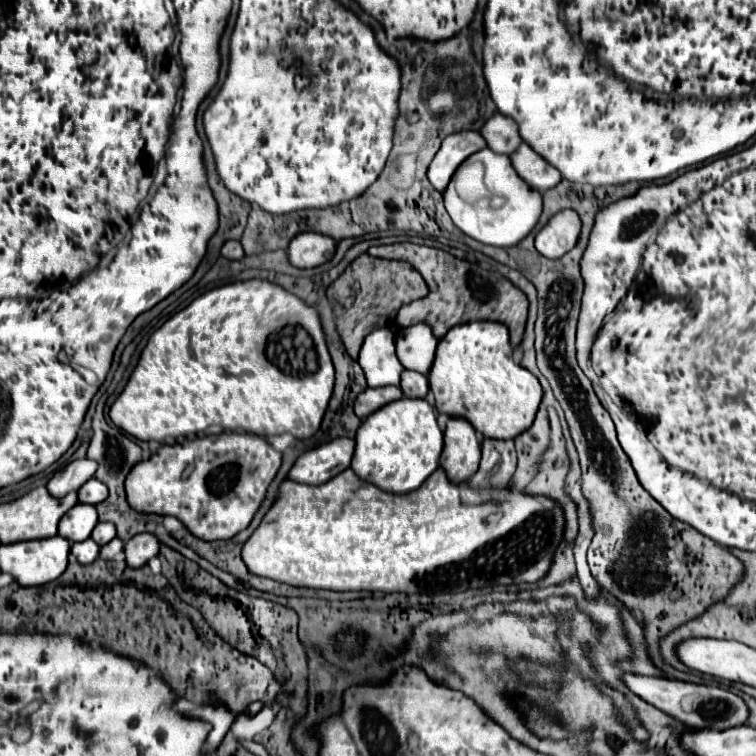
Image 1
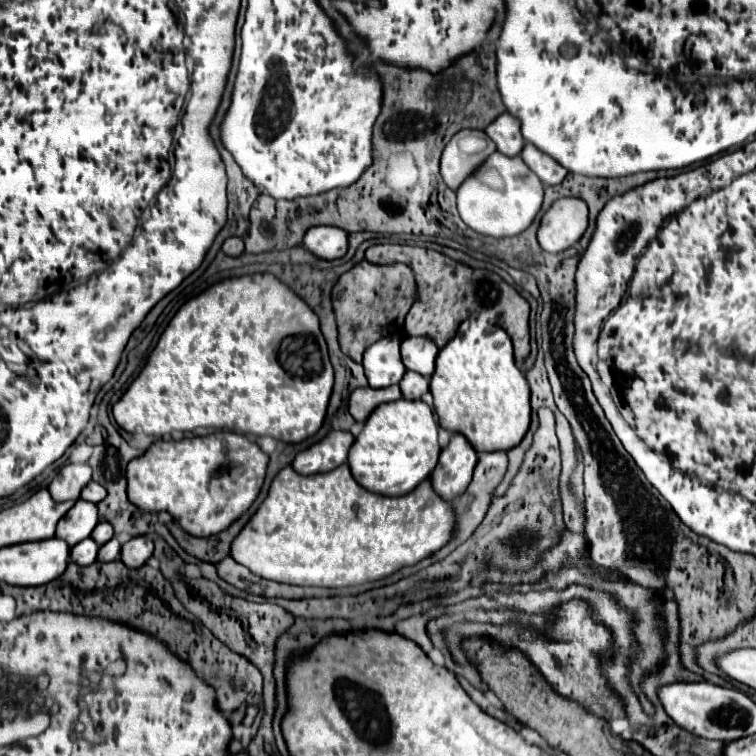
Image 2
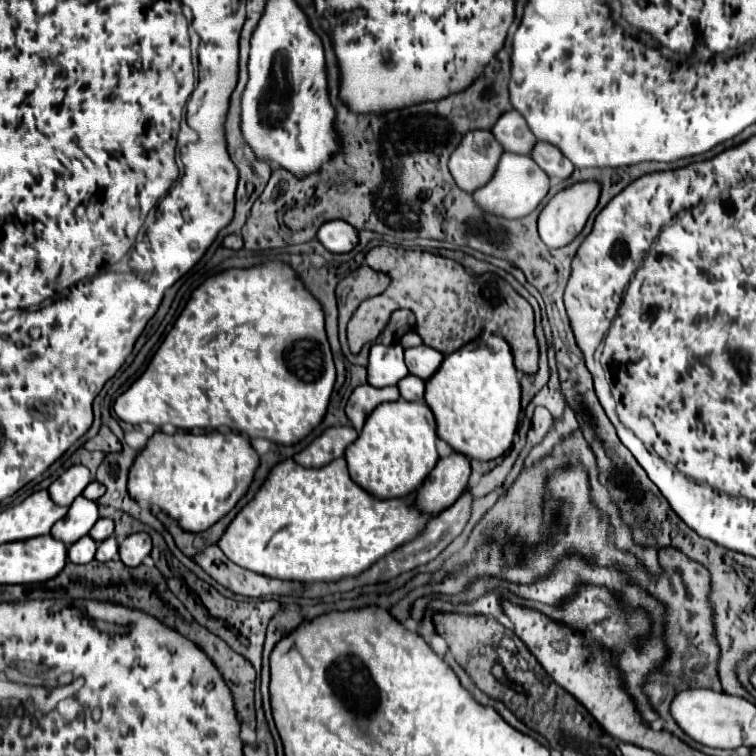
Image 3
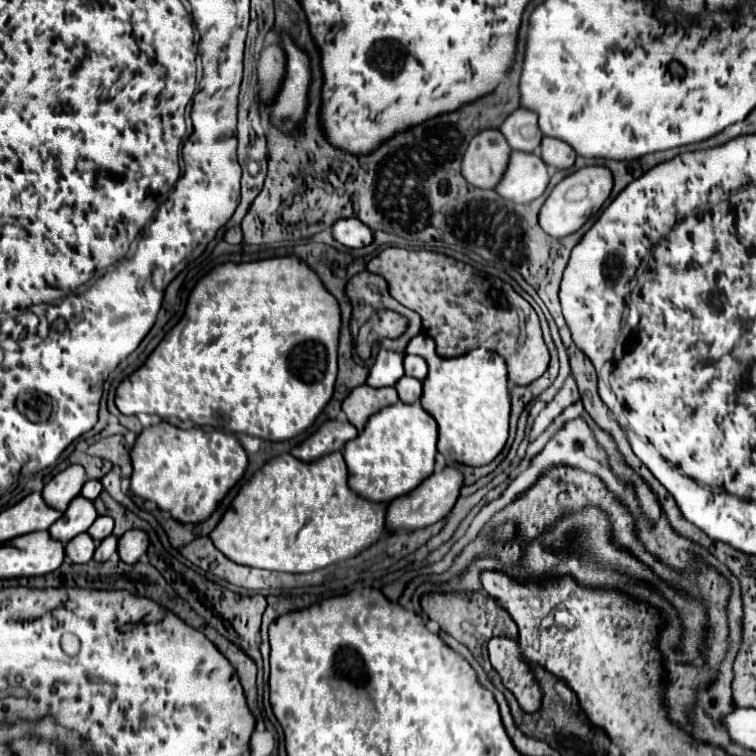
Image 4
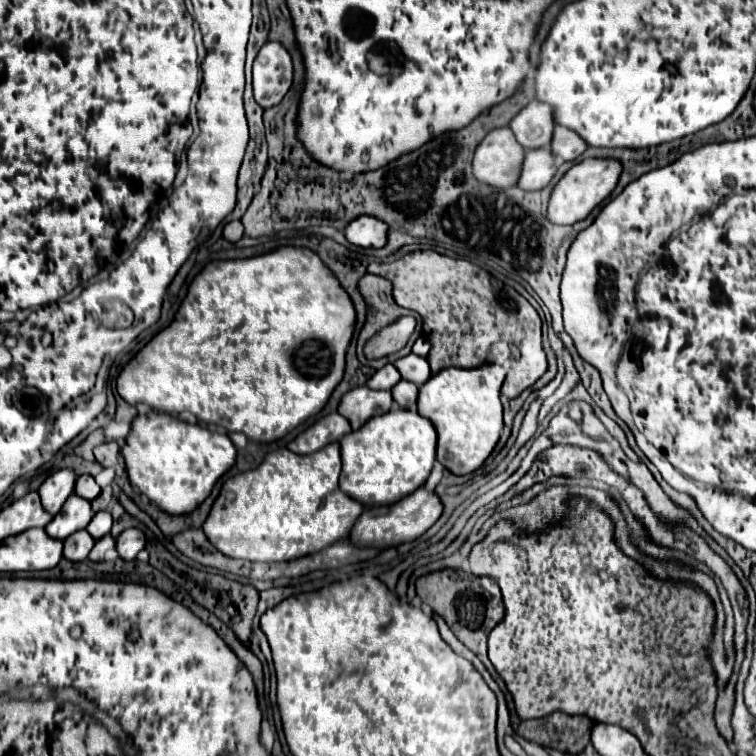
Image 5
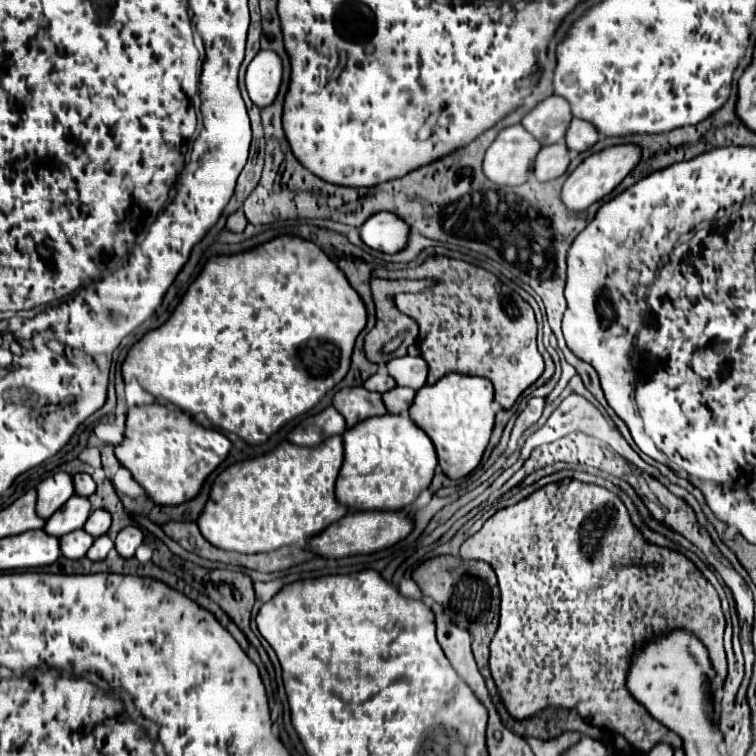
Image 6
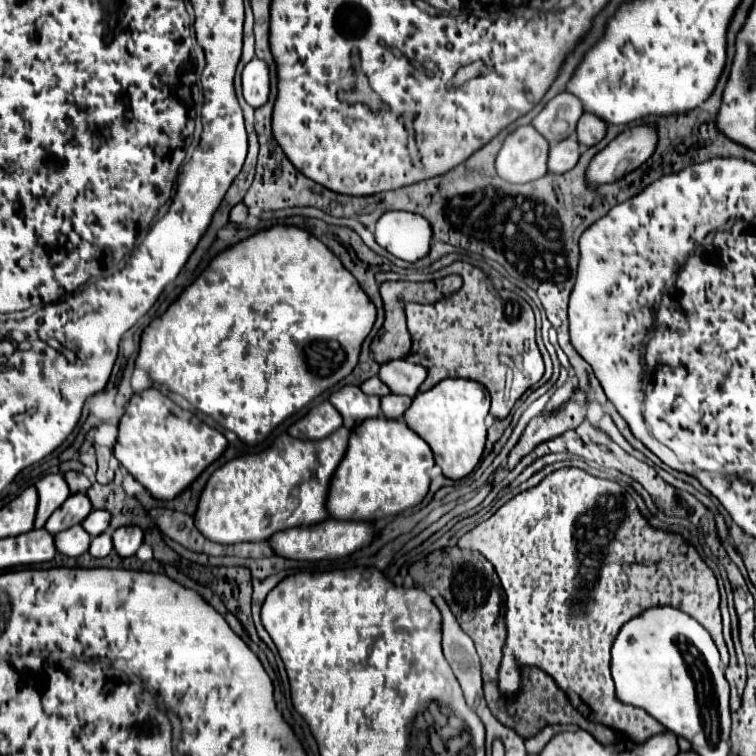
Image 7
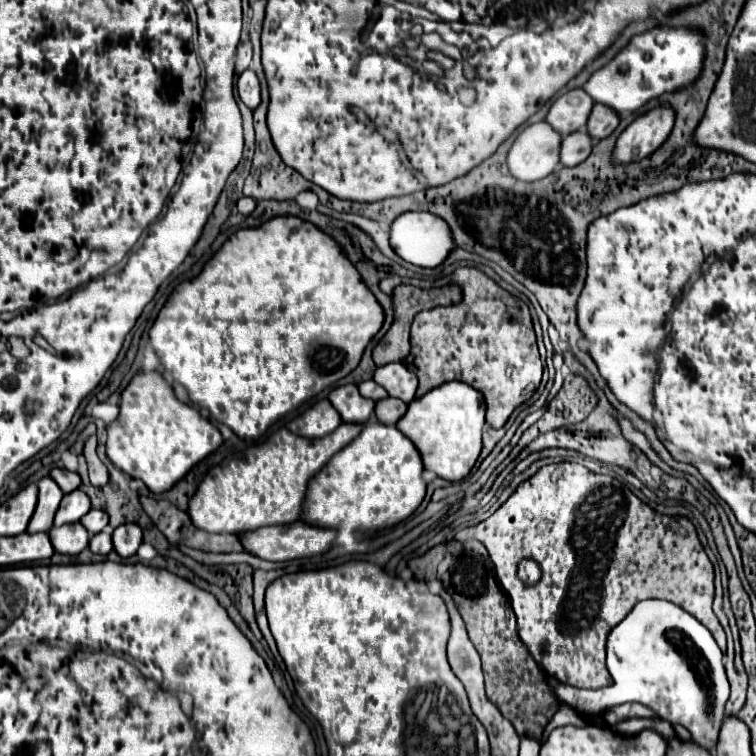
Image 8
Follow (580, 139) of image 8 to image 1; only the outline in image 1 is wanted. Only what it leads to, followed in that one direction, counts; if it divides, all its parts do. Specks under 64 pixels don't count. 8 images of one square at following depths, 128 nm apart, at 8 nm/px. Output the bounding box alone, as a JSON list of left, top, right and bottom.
[444,148,542,248]

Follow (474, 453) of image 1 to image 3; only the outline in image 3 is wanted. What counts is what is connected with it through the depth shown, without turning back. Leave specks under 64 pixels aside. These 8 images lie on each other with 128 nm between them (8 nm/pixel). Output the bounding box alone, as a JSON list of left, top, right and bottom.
[416,452,470,514]

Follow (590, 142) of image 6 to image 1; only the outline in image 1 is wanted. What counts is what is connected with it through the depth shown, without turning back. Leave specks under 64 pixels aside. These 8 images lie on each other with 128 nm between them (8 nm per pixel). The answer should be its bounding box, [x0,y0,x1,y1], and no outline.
[510,142,560,192]

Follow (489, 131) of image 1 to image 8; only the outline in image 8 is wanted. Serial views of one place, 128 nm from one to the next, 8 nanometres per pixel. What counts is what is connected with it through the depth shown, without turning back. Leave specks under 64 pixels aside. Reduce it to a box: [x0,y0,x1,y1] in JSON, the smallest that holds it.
[544,88,592,136]

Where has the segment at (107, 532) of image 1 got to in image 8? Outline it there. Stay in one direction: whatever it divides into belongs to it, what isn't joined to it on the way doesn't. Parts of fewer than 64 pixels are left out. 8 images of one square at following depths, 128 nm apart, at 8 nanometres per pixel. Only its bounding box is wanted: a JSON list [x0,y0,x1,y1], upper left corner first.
[80,508,108,536]

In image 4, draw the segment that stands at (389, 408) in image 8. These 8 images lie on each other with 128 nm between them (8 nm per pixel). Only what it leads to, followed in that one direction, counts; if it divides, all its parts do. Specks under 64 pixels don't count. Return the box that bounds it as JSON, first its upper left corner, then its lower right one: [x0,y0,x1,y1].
[394,376,422,404]

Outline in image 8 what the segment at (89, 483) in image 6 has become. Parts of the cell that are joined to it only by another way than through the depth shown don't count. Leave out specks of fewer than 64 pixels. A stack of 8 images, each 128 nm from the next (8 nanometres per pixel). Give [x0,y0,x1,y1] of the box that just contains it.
[50,468,82,494]

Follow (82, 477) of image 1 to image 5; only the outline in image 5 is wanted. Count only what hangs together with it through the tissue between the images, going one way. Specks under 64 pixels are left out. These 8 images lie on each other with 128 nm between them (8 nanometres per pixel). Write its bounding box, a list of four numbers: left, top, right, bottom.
[38,468,76,514]

